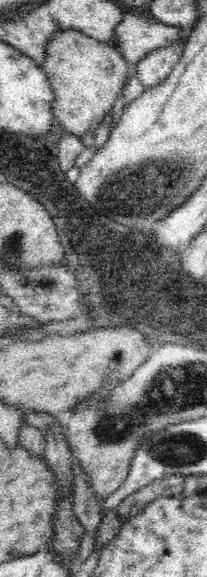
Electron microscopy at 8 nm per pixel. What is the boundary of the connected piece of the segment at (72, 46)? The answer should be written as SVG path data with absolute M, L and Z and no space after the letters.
M69 30L55 35L47 46L47 58L42 69L55 89L52 113L62 132L75 137L92 133L102 125L104 118L129 82L131 65L113 46L93 40L81 32Z

